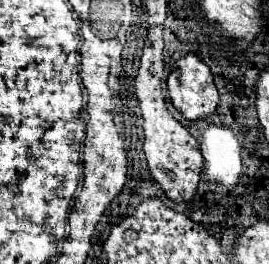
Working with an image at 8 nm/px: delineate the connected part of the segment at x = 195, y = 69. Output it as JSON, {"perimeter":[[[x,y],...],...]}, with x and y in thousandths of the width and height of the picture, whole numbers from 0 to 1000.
{"perimeter":[[[717,197],[673,212],[621,295],[643,402],[703,455],[762,447],[799,424],[814,356],[777,250]]]}

